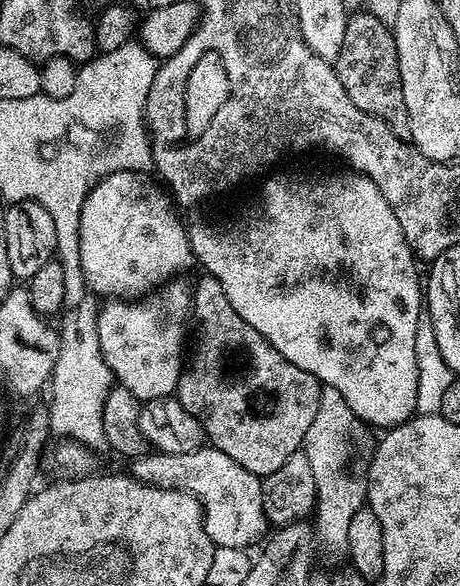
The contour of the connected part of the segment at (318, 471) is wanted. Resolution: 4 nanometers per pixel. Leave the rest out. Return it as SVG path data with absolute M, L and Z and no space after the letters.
M323 386L320 396L320 406L317 408L316 417L312 422L308 432L305 433L302 453L308 456L308 462L312 467L312 476L315 477L317 488L317 500L315 502L314 517L312 525L314 527L315 545L319 553L332 561L329 563L338 564L340 560L345 561L348 556L348 533L349 525L352 524L352 518L358 510L363 509L366 502L366 481L363 477L352 476L345 471L350 460L350 442L348 438L351 436L354 426L356 427L356 419L348 408L347 401L336 388L331 386Z

